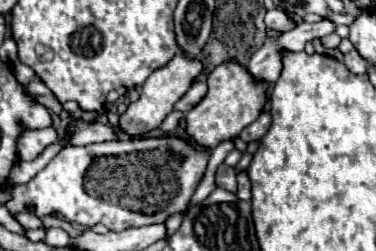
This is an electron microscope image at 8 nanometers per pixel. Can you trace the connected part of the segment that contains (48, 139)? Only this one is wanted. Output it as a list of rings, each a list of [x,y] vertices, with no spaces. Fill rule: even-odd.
[[[38,129],[38,131],[24,131],[20,141],[18,141],[18,157],[22,161],[32,161],[36,159],[48,145],[52,145],[58,139],[56,129]]]

